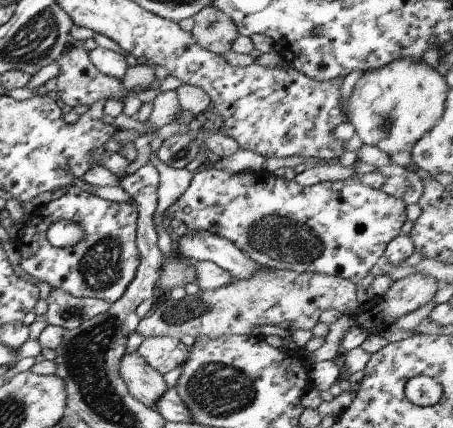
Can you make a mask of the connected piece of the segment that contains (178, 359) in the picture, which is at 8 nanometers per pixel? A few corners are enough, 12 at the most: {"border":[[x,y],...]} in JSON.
{"border":[[145,338],[136,349],[161,375],[186,361],[177,338]]}

